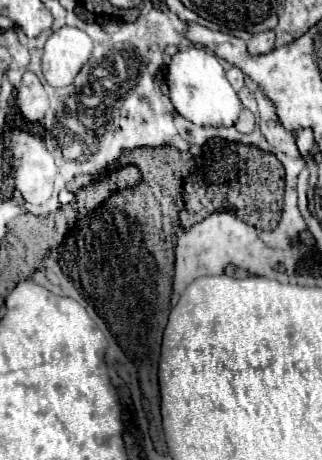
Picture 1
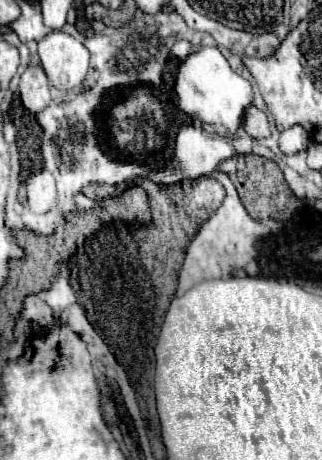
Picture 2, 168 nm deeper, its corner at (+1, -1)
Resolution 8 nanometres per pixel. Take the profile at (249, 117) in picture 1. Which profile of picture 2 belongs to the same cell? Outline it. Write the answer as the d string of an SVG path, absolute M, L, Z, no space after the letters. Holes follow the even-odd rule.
M251 105L245 111L245 125L243 125L243 129L247 131L247 135L251 135L255 139L269 137L271 129L269 129L269 117L267 117L267 113L263 113L261 109Z

